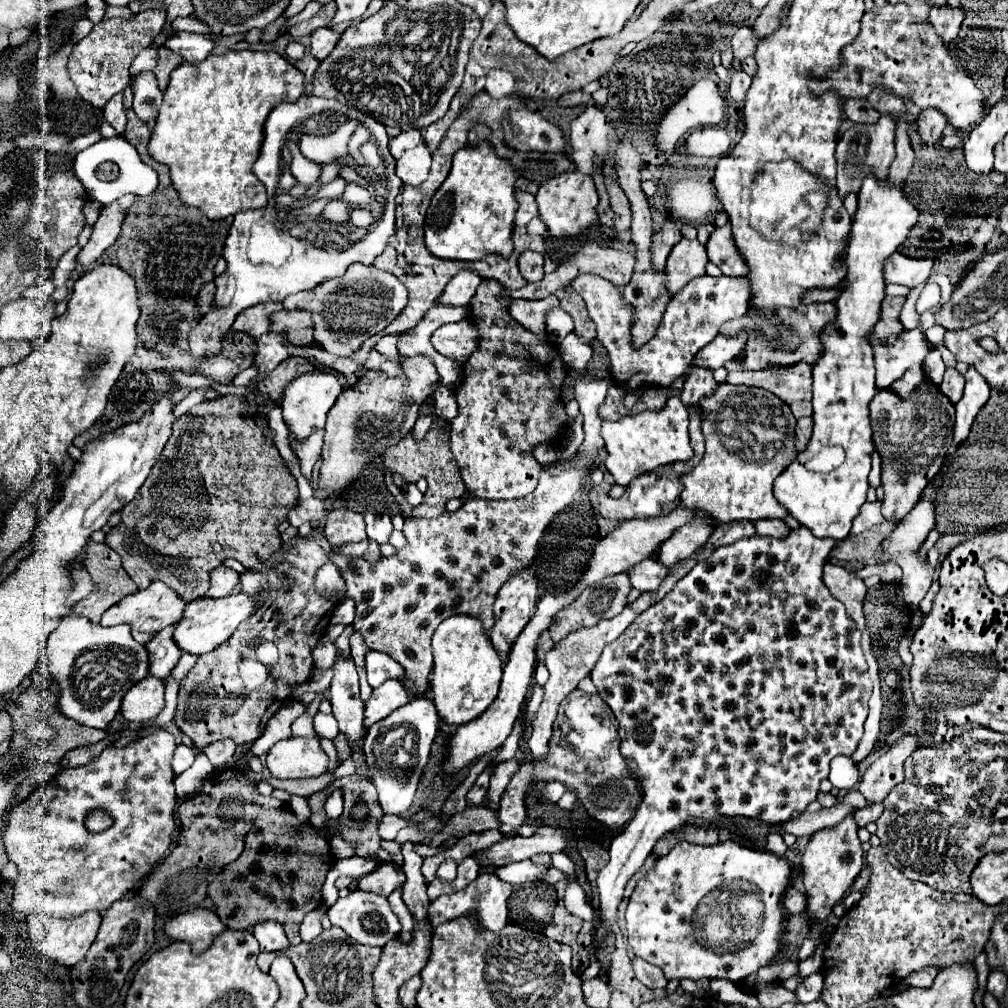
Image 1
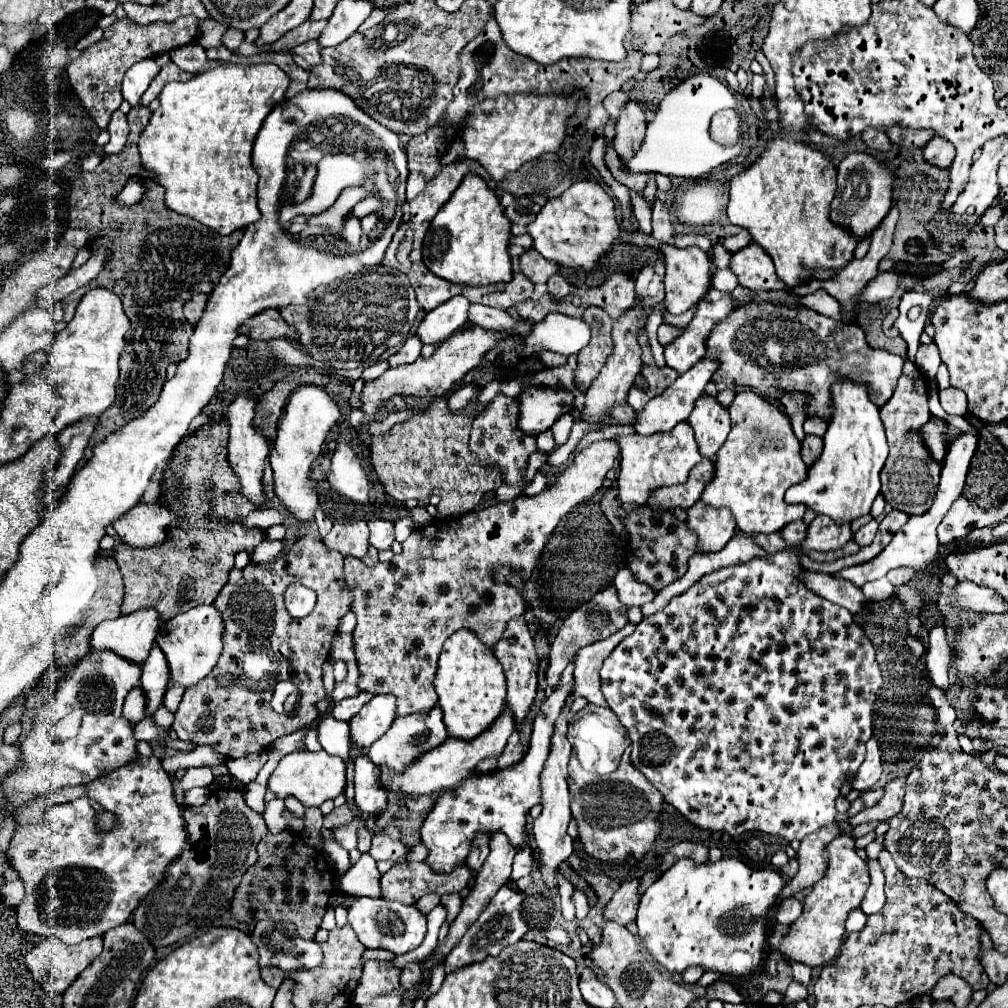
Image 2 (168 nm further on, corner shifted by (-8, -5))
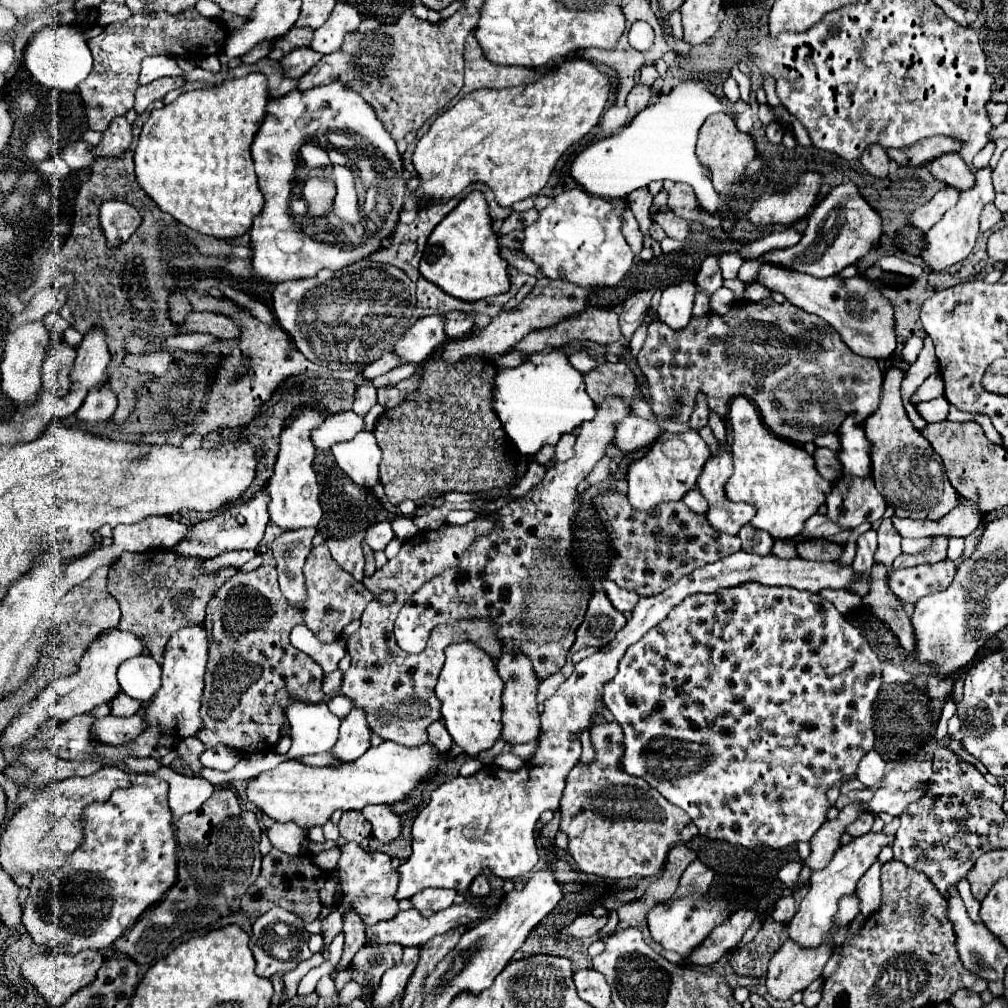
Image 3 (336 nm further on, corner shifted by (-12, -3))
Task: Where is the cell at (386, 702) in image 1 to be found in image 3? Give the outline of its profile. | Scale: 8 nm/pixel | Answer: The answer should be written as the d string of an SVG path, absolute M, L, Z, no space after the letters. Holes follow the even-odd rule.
M352 710L340 724L340 734L336 746L332 746L332 756L342 762L354 762L370 748L370 726L364 718L364 710Z

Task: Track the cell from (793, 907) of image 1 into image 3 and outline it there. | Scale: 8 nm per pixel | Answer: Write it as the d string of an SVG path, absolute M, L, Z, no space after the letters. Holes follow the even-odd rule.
M782 896L776 900L774 904L774 910L772 910L772 918L776 922L782 922L782 924L788 924L792 920L792 916L796 914L796 902L792 896Z

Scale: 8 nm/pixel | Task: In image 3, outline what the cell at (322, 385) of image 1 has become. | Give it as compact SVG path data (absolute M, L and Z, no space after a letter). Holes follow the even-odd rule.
M304 408L296 414L292 424L284 428L280 436L280 452L274 466L274 474L268 480L266 492L270 496L270 522L276 524L282 530L296 530L306 526L318 526L322 518L322 506L320 506L320 486L316 482L316 474L312 470L312 460L316 454L316 448L310 440L310 430L320 426L324 422L324 414L314 408Z

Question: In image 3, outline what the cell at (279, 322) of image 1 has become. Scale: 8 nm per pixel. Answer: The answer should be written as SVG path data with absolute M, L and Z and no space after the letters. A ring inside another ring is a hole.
M191 312L180 326L180 334L204 333L221 339L238 338L238 326L224 315L210 312Z

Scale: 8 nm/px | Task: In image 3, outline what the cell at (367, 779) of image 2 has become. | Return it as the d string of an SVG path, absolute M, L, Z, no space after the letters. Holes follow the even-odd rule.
M366 806L362 810L364 818L372 824L372 836L380 842L392 842L400 836L400 818L390 812L390 806Z

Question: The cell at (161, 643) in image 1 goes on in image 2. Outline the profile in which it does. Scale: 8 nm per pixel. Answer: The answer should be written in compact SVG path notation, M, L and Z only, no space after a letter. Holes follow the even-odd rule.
M154 644L150 650L148 660L142 666L142 680L140 680L144 694L146 694L146 712L154 714L162 704L164 692L168 688L168 664L160 646Z

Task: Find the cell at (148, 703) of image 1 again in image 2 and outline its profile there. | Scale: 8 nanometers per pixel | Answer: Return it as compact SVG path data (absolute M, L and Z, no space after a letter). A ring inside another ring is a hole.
M132 688L132 692L128 692L126 702L124 702L124 718L130 720L132 724L138 724L146 718L146 696L142 688Z

